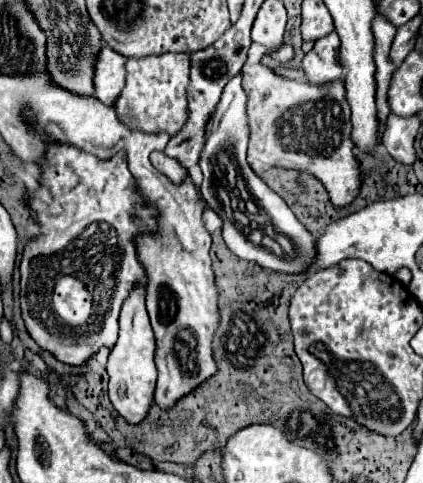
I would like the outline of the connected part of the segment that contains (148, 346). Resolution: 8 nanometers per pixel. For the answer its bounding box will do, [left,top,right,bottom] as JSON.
[106,282,156,422]

